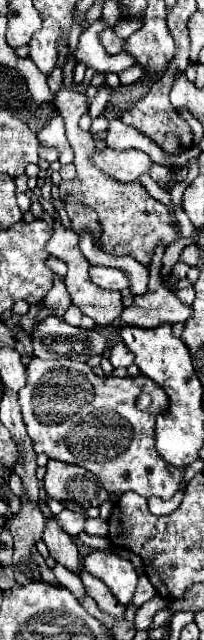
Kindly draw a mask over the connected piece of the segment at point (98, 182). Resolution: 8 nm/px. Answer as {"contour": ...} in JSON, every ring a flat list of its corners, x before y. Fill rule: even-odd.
{"contour":[[63,84,61,90,55,96,55,106,59,110,59,114,65,120,65,128,67,128,67,138,69,144,75,152,75,168,77,168,77,176,73,180,63,180,59,184,59,192,67,202,81,202,85,206,91,206,93,210,97,210,99,214,99,222,103,226,103,250,107,254,115,254,115,256,133,256,135,260,139,260,141,264,149,266,153,250,159,242,163,242,165,246,177,238,181,238,179,228,175,226,169,208,163,206,161,202,153,200,147,190,141,186,141,182,127,182,121,184,109,176,105,176,103,172,97,172,97,168,93,168,93,164,89,164,89,152,95,148,93,144,93,136,91,132,83,132,77,122,83,114,89,112,87,106,87,96,85,94,73,94,71,90,67,90,67,86]]}

